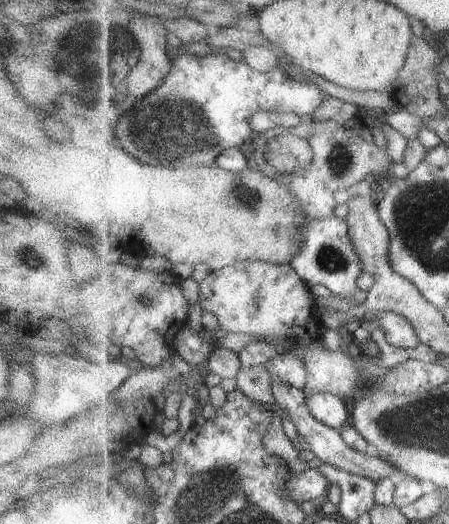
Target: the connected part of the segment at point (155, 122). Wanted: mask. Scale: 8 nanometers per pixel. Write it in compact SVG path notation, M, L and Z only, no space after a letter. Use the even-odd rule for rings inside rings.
M182 50L182 53L173 62L172 70L166 80L154 92L144 96L136 110L132 109L124 120L118 124L118 136L128 152L146 162L154 164L168 164L168 166L192 166L192 164L214 164L226 150L242 146L248 138L248 118L260 111L294 112L302 118L311 115L331 96L311 80L300 82L288 68L276 68L272 72L258 72L248 62L232 60L225 52L209 53L207 56L197 56ZM236 116L242 120L246 134L244 138L236 136ZM186 122L188 122L188 156L186 156Z

